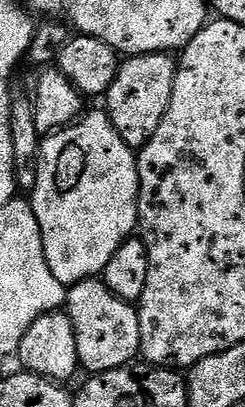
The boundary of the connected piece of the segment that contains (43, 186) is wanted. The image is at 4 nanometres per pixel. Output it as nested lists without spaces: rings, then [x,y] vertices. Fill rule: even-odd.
[[[106,111],[84,112],[66,129],[42,138],[39,168],[29,200],[41,227],[41,243],[45,247],[49,271],[53,271],[57,283],[70,287],[98,278],[109,259],[117,255],[117,247],[132,237],[139,224],[139,162],[136,150],[129,148],[125,139],[117,135]]]

